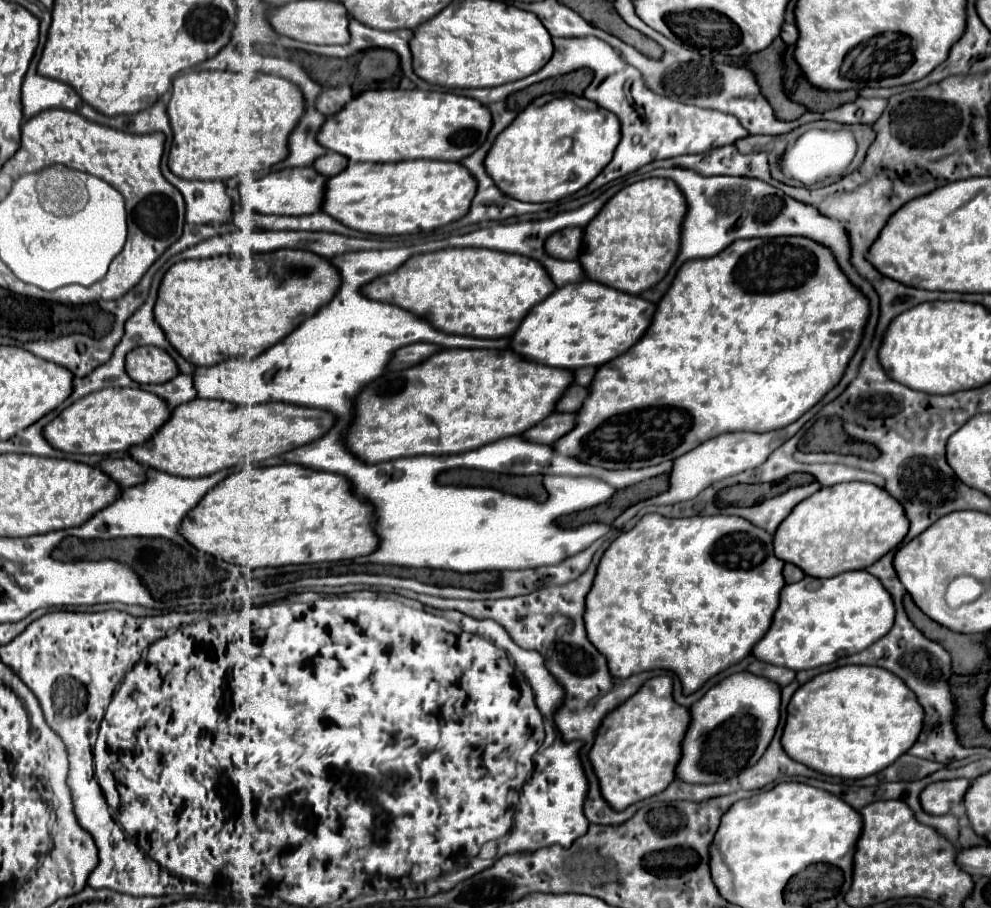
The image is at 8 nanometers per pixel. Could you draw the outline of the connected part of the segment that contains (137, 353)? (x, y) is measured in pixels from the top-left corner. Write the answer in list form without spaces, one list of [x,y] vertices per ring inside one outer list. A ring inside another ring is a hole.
[[[137,347],[127,355],[127,373],[137,383],[167,383],[179,375],[173,357],[159,347]]]

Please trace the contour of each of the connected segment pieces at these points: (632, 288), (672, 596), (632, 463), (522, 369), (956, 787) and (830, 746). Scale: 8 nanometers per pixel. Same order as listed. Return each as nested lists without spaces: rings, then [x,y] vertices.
[[[651,177],[623,187],[585,227],[583,251],[579,255],[585,275],[631,295],[655,287],[679,255],[685,215],[687,199],[671,179]]]
[[[657,513],[645,515],[631,531],[623,533],[621,537],[617,537],[611,547],[605,551],[599,567],[597,567],[597,575],[595,575],[595,583],[587,595],[587,603],[585,603],[585,627],[587,627],[587,635],[593,641],[593,645],[605,653],[607,661],[609,661],[609,671],[615,677],[631,677],[635,673],[641,671],[651,671],[651,669],[667,669],[673,671],[675,675],[679,675],[681,683],[683,683],[683,695],[691,695],[697,689],[701,689],[711,677],[715,677],[717,673],[725,671],[727,667],[743,661],[747,655],[751,655],[755,643],[767,633],[773,613],[779,605],[779,593],[785,587],[785,579],[783,579],[783,561],[775,555],[773,549],[773,535],[765,533],[765,529],[745,521],[743,517],[735,517],[735,515],[713,515],[713,517],[689,517],[689,519],[669,519]]]
[[[807,237],[739,239],[715,257],[693,259],[683,263],[671,289],[657,305],[657,317],[653,319],[649,333],[645,333],[645,337],[637,345],[633,345],[629,353],[623,353],[621,357],[617,357],[617,361],[609,361],[609,365],[599,367],[591,385],[591,393],[577,413],[577,429],[561,437],[561,441],[557,441],[557,445],[553,447],[559,453],[577,457],[579,461],[589,465],[597,465],[605,469],[641,469],[641,467],[659,465],[663,461],[677,459],[689,453],[689,449],[695,449],[703,441],[717,437],[721,433],[729,433],[729,431],[763,433],[763,431],[781,429],[797,421],[811,407],[815,407],[841,381],[853,353],[857,351],[863,339],[867,321],[869,321],[869,299],[857,287],[853,287],[853,283],[841,271],[829,247]]]
[[[441,349],[421,365],[385,373],[359,393],[347,445],[351,453],[365,463],[381,463],[407,455],[449,455],[479,449],[503,437],[521,435],[549,417],[573,381],[575,375],[571,369],[527,361],[511,349]]]
[[[951,779],[931,783],[921,793],[921,805],[931,815],[945,815],[949,809],[963,801],[971,781],[969,779]]]
[[[845,665],[813,677],[795,691],[781,743],[789,757],[819,773],[863,779],[893,765],[913,747],[923,717],[917,695],[897,675],[881,667]]]

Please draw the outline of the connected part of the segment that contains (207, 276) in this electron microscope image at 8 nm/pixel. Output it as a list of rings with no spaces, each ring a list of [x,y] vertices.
[[[279,249],[253,257],[209,257],[175,263],[163,277],[155,305],[155,321],[165,331],[169,343],[193,365],[217,365],[233,357],[257,357],[297,329],[305,317],[327,305],[341,287],[335,265],[311,251]]]

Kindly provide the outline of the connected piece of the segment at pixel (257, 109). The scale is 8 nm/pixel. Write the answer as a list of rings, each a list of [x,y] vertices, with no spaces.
[[[191,71],[173,79],[173,97],[167,113],[173,127],[173,145],[169,169],[185,179],[221,179],[227,181],[241,173],[255,173],[287,157],[287,139],[305,113],[303,91],[277,75],[269,73],[231,73],[231,71]]]

